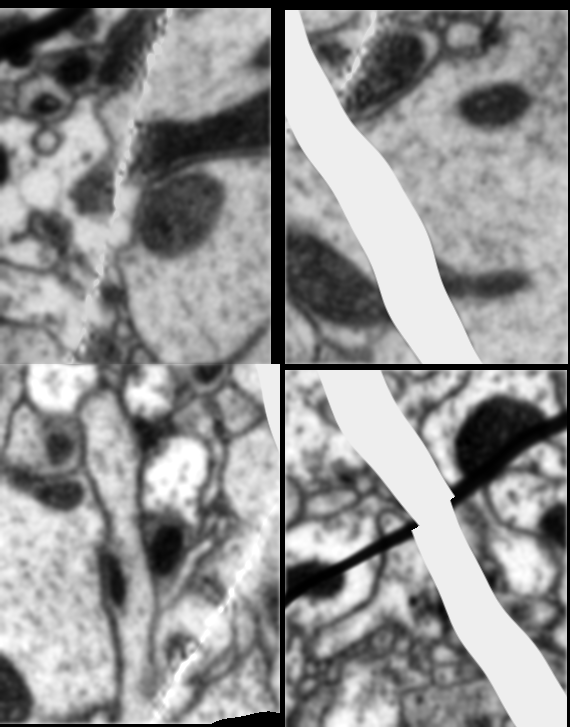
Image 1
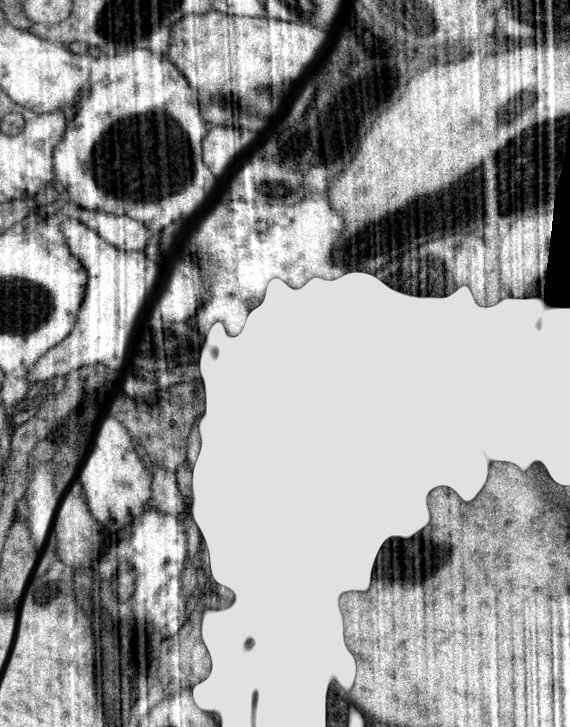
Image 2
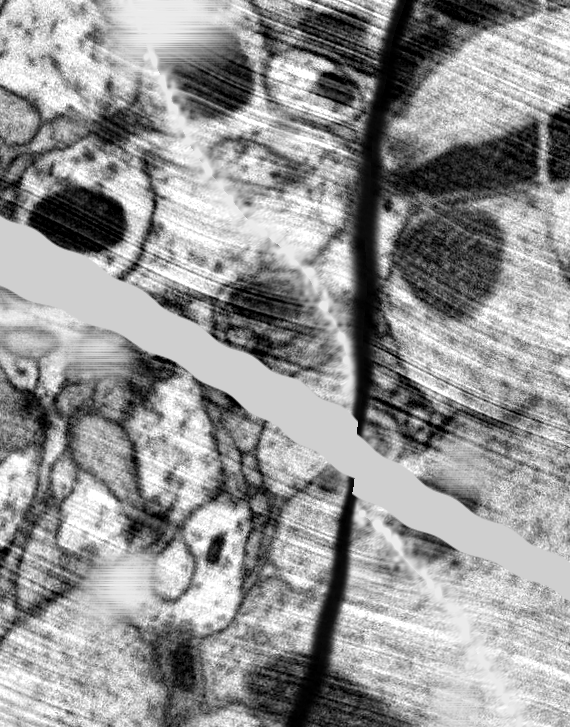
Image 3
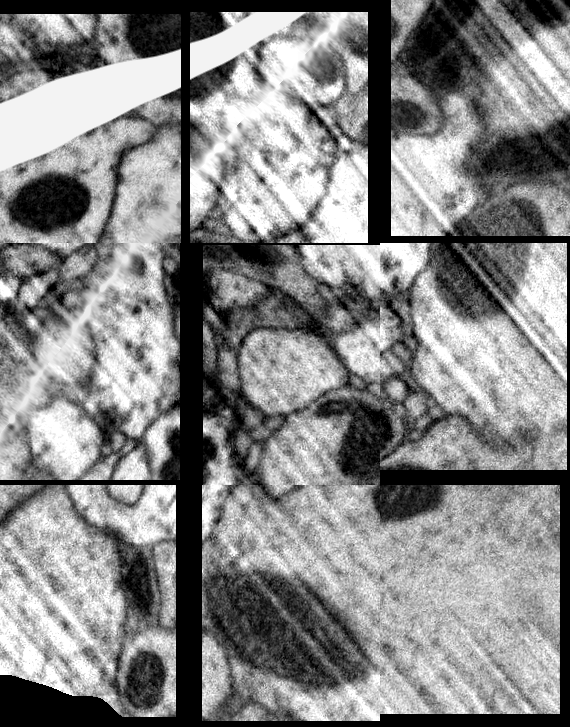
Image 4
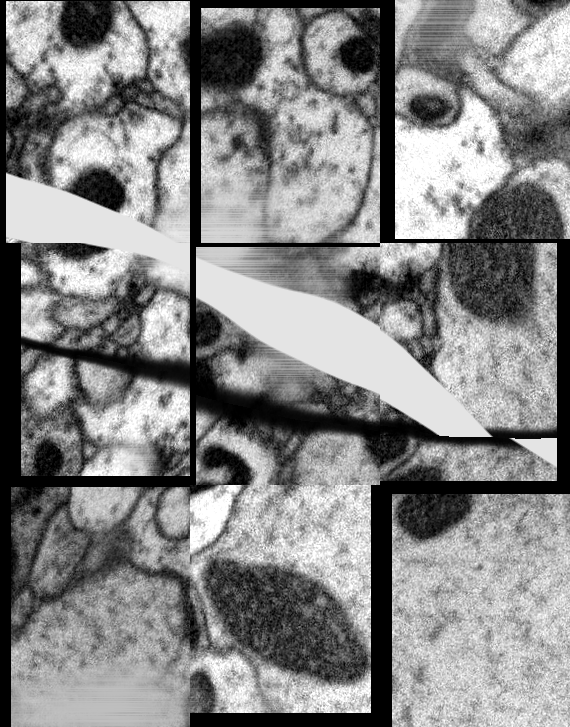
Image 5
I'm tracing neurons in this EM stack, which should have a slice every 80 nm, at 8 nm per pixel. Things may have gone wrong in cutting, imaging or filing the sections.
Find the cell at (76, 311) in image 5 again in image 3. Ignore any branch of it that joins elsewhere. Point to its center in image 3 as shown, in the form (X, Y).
(30, 343)

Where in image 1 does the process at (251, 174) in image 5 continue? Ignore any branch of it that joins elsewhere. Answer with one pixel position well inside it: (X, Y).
(408, 592)

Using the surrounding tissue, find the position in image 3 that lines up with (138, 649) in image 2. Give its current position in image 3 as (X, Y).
(181, 645)

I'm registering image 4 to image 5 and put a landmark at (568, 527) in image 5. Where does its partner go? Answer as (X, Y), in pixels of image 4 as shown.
(513, 528)

